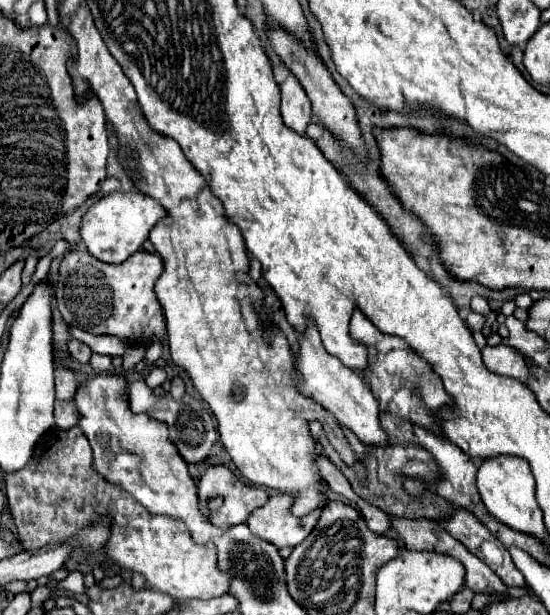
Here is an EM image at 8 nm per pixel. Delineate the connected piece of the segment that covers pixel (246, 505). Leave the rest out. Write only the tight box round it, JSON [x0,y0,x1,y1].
[198,465,268,529]

